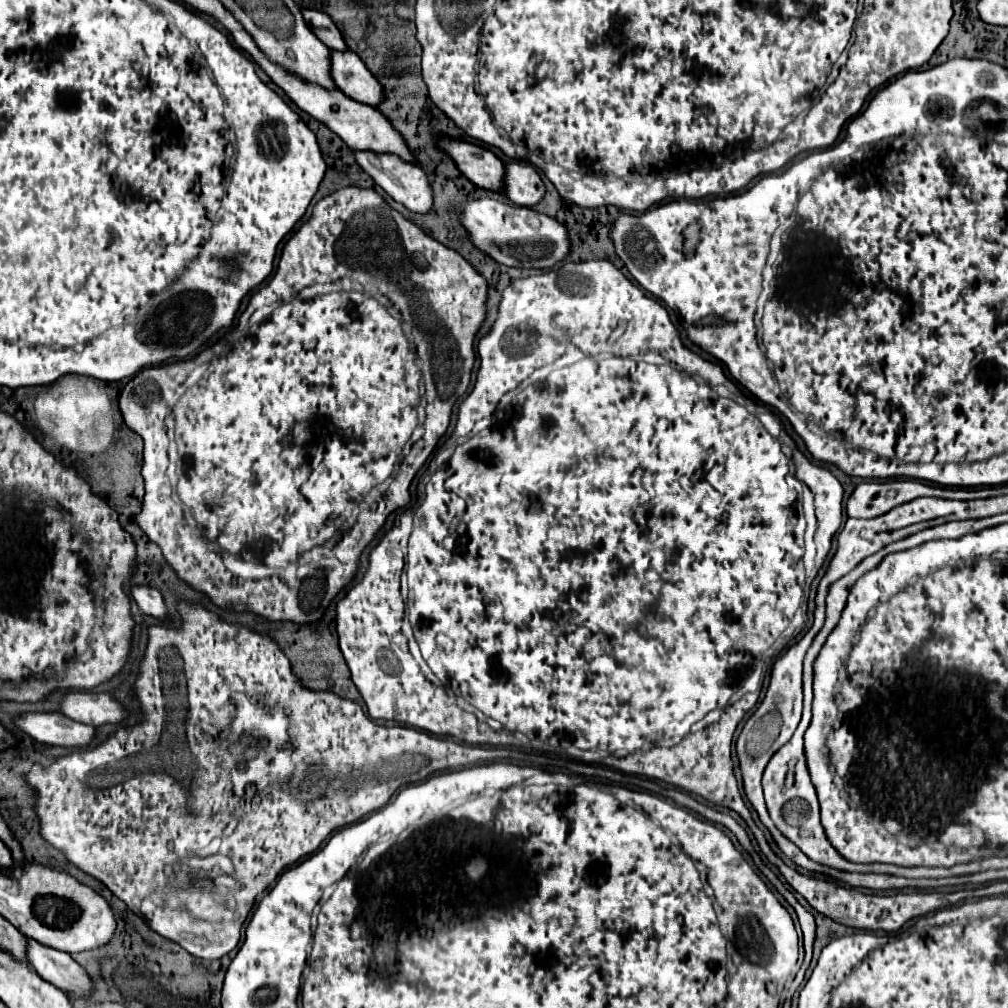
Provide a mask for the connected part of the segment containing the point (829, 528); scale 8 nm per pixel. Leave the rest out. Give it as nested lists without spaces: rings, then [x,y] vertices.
[[[811,461],[797,465],[797,477],[811,489],[815,495],[815,513],[817,513],[817,555],[815,566],[819,570],[831,549],[831,539],[841,527],[843,515],[843,487],[837,477]]]

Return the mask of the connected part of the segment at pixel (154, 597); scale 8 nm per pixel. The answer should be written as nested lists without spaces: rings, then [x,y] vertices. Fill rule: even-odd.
[[[131,585],[129,587],[131,597],[137,601],[139,609],[147,615],[153,615],[157,619],[165,619],[167,617],[167,609],[165,609],[165,601],[161,597],[161,593],[153,587],[147,585]]]

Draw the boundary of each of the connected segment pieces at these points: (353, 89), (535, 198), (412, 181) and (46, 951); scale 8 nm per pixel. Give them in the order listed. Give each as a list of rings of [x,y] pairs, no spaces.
[[[331,51],[331,77],[335,85],[361,103],[373,105],[383,99],[383,89],[371,71],[363,65],[363,61],[353,51]]]
[[[511,161],[505,163],[503,195],[509,197],[515,205],[533,207],[545,195],[545,185],[539,173],[529,163]]]
[[[353,151],[357,165],[379,185],[387,195],[391,195],[397,203],[405,205],[409,211],[427,213],[433,205],[433,193],[427,183],[427,175],[423,175],[421,167],[415,163],[407,163],[391,153],[373,153],[373,151]]]
[[[27,937],[27,959],[31,967],[55,987],[73,993],[75,997],[87,997],[91,989],[91,979],[87,973],[71,959],[69,953],[45,947],[35,939]]]

